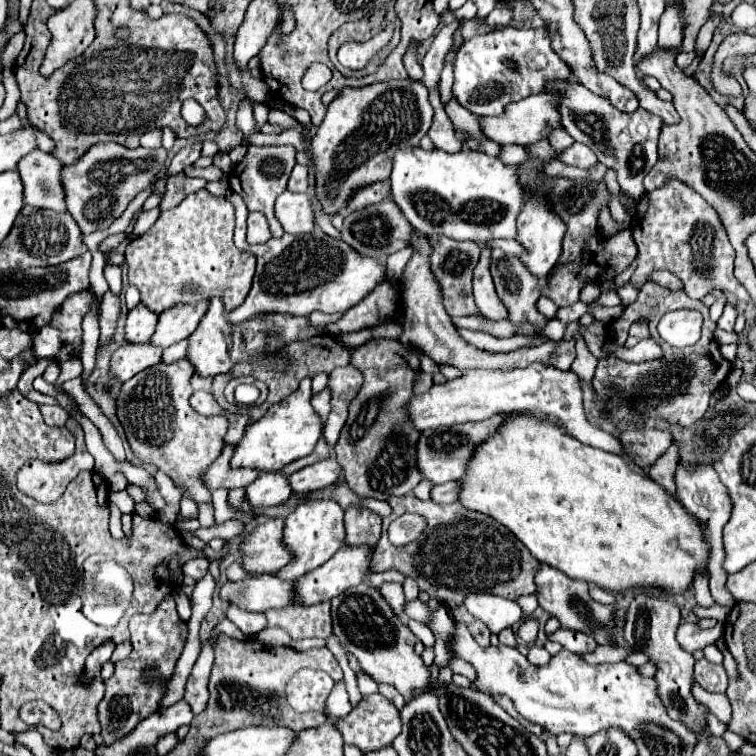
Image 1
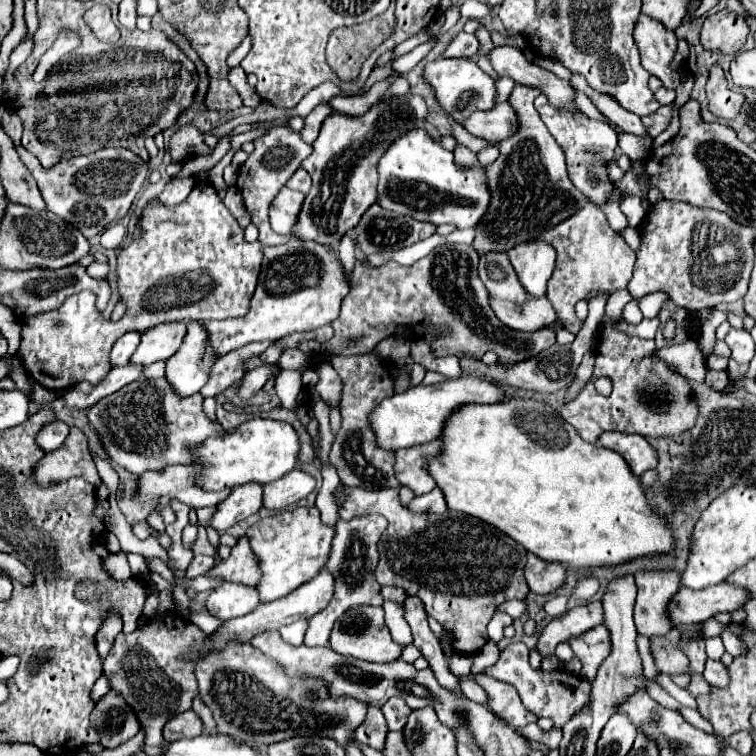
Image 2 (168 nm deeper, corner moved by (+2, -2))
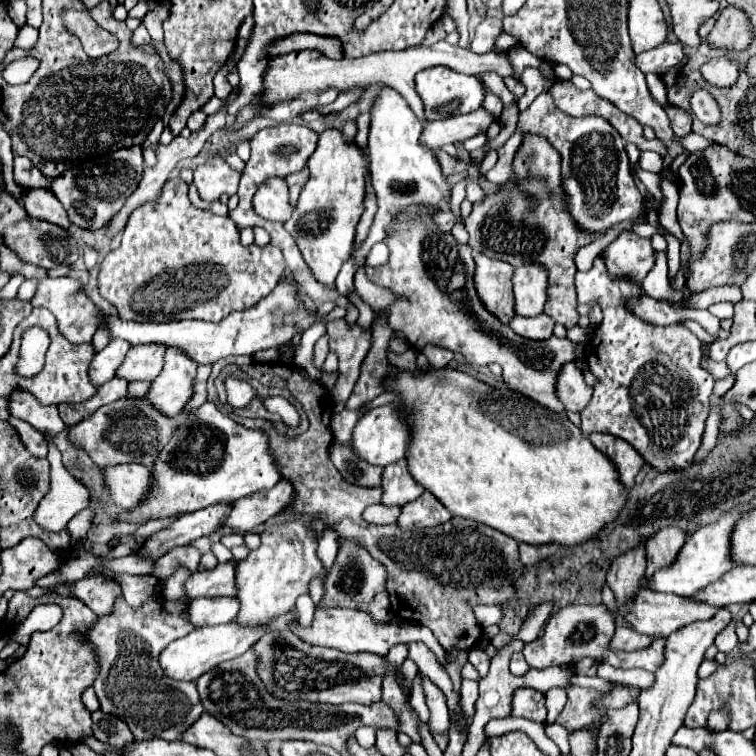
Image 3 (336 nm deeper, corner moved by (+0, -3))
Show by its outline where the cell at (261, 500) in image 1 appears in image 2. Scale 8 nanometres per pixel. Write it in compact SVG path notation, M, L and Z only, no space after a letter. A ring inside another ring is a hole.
M251 482L245 486L233 488L229 498L217 506L217 512L211 524L217 532L225 532L227 528L257 514L261 508L263 508L263 486Z

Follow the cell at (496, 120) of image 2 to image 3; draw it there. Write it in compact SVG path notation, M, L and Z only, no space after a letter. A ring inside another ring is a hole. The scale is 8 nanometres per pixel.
M477 109L467 115L455 115L443 121L429 121L423 127L421 143L425 147L431 147L431 151L437 151L447 143L465 141L477 135L479 129L489 127L491 123L493 123L493 115L489 115L485 109Z

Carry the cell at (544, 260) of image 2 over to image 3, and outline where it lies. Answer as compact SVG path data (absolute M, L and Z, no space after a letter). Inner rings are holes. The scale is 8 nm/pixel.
M519 267L513 273L515 313L523 317L537 317L543 313L547 301L547 271L543 267Z

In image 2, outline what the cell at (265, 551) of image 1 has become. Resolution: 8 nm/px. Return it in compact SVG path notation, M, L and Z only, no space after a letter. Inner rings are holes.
M241 536L239 542L231 548L231 556L209 570L211 576L223 576L229 582L239 582L247 586L257 586L257 578L261 576L261 568L257 566L257 558L253 558L253 550L249 546L249 538Z

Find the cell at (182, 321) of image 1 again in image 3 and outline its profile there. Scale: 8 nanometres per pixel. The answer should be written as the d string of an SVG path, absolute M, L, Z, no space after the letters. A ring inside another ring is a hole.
M135 345L127 351L125 361L115 371L115 377L131 381L153 381L163 369L163 345Z

